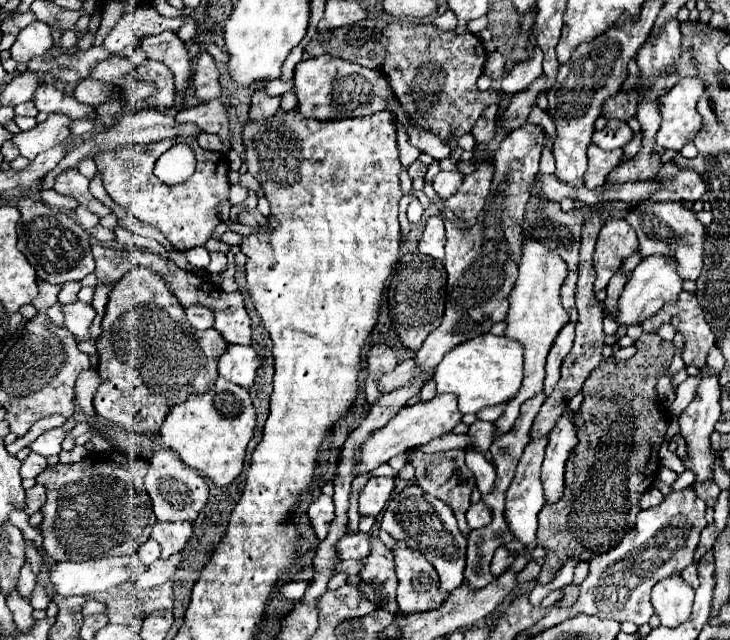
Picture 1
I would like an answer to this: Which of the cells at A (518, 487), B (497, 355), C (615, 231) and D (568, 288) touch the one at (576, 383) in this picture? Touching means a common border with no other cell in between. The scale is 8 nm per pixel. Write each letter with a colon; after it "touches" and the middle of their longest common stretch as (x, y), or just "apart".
A: touches (539, 437)
B: apart
C: touches (592, 256)
D: touches (574, 296)

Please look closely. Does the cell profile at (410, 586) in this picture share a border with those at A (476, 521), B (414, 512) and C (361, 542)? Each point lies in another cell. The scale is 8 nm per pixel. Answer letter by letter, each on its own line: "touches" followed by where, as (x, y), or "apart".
A: apart
B: touches (428, 561)
C: apart

